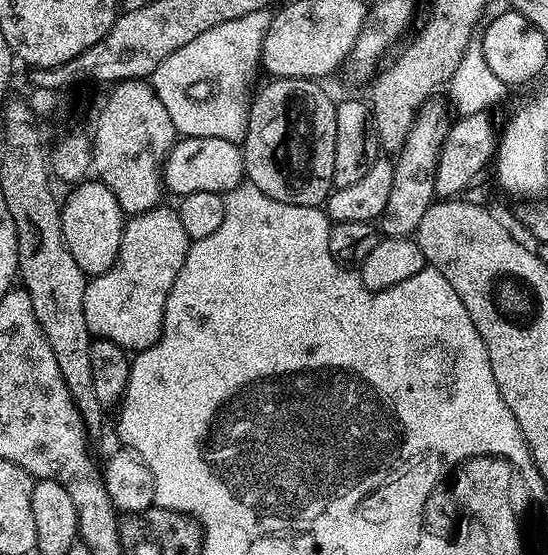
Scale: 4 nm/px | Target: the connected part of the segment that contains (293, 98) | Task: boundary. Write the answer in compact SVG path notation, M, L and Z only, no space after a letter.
M277 77L268 80L268 85L260 91L255 97L255 102L251 101L247 111L247 134L241 143L243 150L243 172L248 182L252 181L254 188L258 192L267 196L269 201L280 201L289 203L292 207L309 209L319 207L326 202L327 197L331 194L335 180L333 179L333 155L337 147L337 115L335 114L336 102L329 99L325 92L319 86L318 80L308 79L305 77Z

